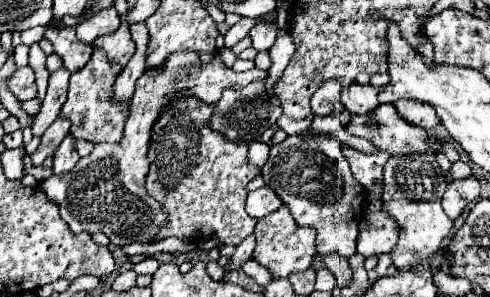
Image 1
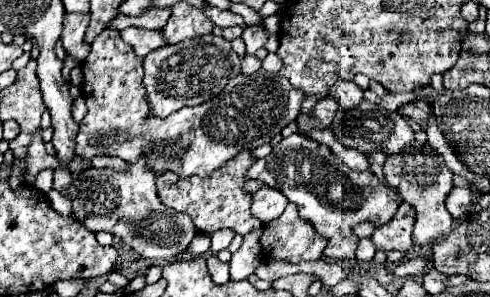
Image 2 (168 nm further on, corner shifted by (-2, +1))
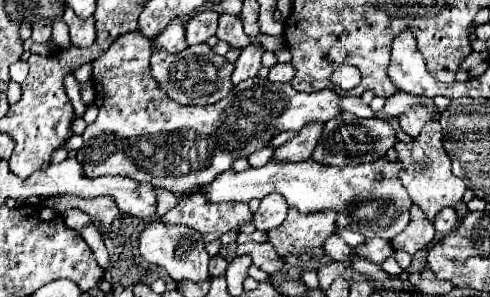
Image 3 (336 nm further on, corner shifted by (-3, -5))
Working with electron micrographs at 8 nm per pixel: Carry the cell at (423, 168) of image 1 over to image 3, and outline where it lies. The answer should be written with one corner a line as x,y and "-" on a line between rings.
435,120
427,122
427,126
423,126
421,134
411,144
397,142
395,150
397,150
397,162
401,164
399,180
407,188
413,204
417,204
431,222
441,208
457,206
461,202
465,184
451,172
451,160
443,150
443,132
439,122

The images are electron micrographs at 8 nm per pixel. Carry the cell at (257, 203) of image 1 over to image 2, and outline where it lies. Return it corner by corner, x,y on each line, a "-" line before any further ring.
262,186
254,196
252,196
252,214
260,220
260,222
270,222
278,216
282,216
284,208
286,208
288,200
282,192

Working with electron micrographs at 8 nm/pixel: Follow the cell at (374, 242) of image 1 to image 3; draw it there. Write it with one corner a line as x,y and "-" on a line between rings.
413,204
409,226
391,240
391,246
395,250
405,250
409,254
415,254
421,248
425,248
433,238
435,238
433,224
427,222
427,218
423,218
423,212
419,210
419,206

